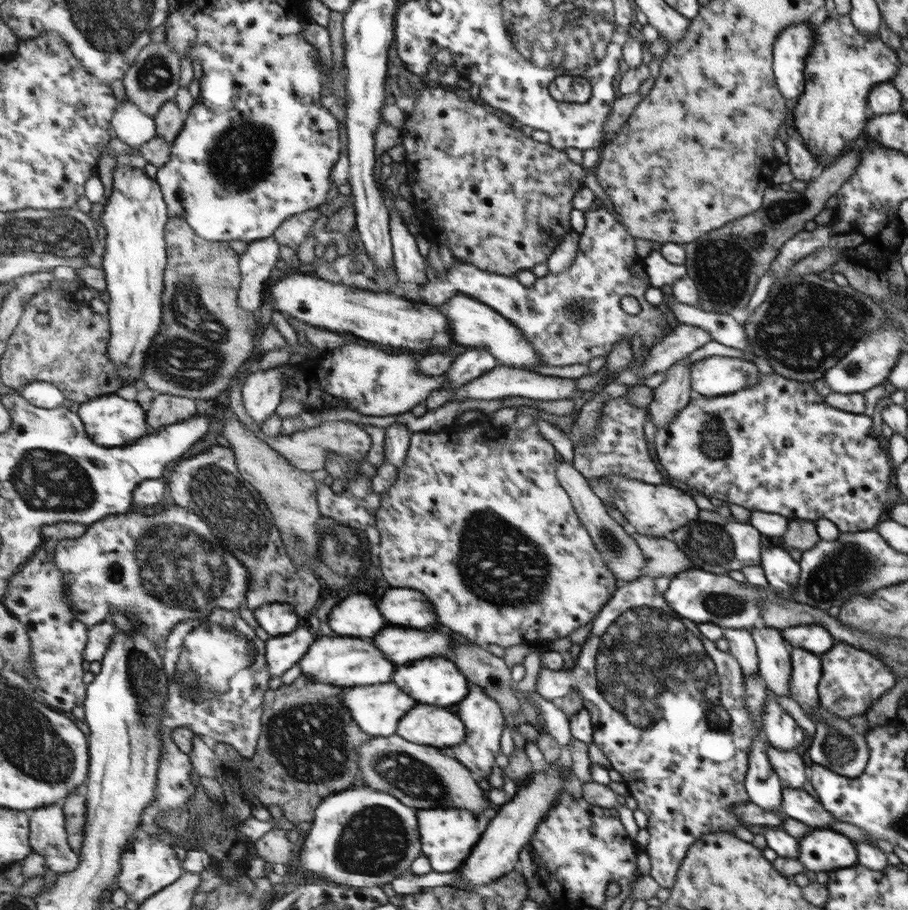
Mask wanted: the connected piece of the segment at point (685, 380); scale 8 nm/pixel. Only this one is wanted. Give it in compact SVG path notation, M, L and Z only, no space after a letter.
M684 357L665 372L666 379L654 389L654 399L648 405L651 419L656 429L672 421L672 417L682 410L694 395L690 385L692 360Z

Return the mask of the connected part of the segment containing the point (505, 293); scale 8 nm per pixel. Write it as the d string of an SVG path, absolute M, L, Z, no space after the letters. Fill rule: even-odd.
M601 205L585 211L586 227L580 235L578 251L571 263L569 270L560 274L548 273L543 278L537 278L531 287L519 283L516 275L501 276L497 273L490 273L475 268L470 262L460 262L454 259L452 269L444 275L438 275L427 262L427 282L421 287L420 297L426 304L440 308L448 299L452 299L455 293L464 293L479 301L484 301L493 309L497 310L506 320L510 320L516 328L525 333L525 340L530 342L533 352L540 358L542 365L546 366L572 366L574 364L588 364L594 359L607 357L610 352L623 341L630 342L634 336L643 339L643 346L648 350L656 347L662 340L665 340L666 326L668 320L662 314L659 306L654 308L650 302L646 302L644 294L650 288L650 278L646 274L646 266L640 260L640 256L634 250L634 240L628 234L627 228L618 224L614 216L607 212ZM622 296L634 296L638 299L641 310L635 315L627 314L621 307Z

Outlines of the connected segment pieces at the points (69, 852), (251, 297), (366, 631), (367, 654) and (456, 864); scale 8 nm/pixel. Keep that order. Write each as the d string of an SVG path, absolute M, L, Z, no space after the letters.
M64 803L33 810L31 821L33 848L46 856L49 868L59 874L78 870L82 859L69 842Z
M272 236L250 243L241 256L244 283L240 291L240 304L244 310L256 312L262 308L267 281L283 256L280 248L280 242Z
M350 596L330 614L330 626L342 636L376 636L384 628L384 618L374 598Z
M324 636L314 642L314 648L308 652L306 660L301 660L300 666L304 668L304 675L310 680L318 680L324 684L336 686L368 686L368 684L382 684L390 682L394 672L394 664L380 654L372 642L364 642L360 638L330 638Z
M462 808L417 809L416 813L422 838L421 852L430 861L432 870L440 873L456 871L462 866L492 820L484 813L474 813Z

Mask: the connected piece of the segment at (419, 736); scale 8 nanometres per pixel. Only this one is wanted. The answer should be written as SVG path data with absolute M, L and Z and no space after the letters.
M416 704L414 710L406 712L397 735L406 736L404 739L414 744L441 750L460 744L467 734L464 722L448 708Z

